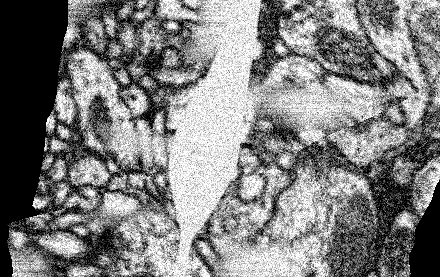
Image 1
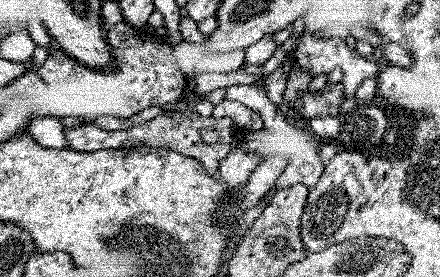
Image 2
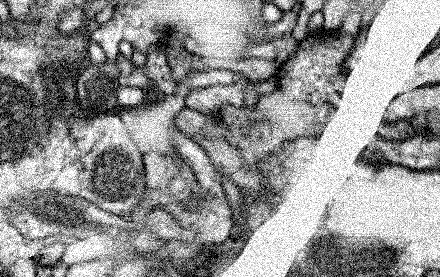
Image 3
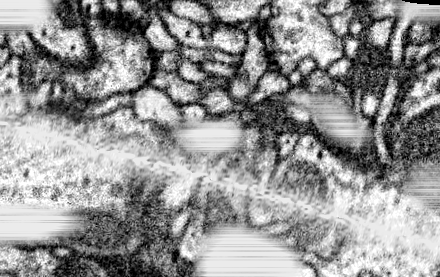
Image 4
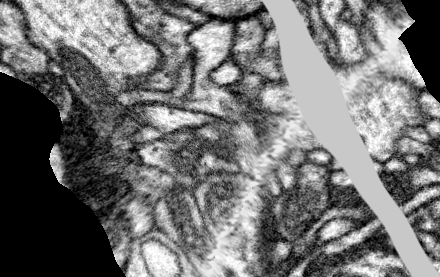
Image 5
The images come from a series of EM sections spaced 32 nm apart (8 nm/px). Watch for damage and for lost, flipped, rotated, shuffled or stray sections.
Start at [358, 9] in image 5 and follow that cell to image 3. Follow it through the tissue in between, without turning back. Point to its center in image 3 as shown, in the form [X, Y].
[271, 12]

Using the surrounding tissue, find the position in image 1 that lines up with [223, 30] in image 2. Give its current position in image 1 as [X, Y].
[114, 147]

